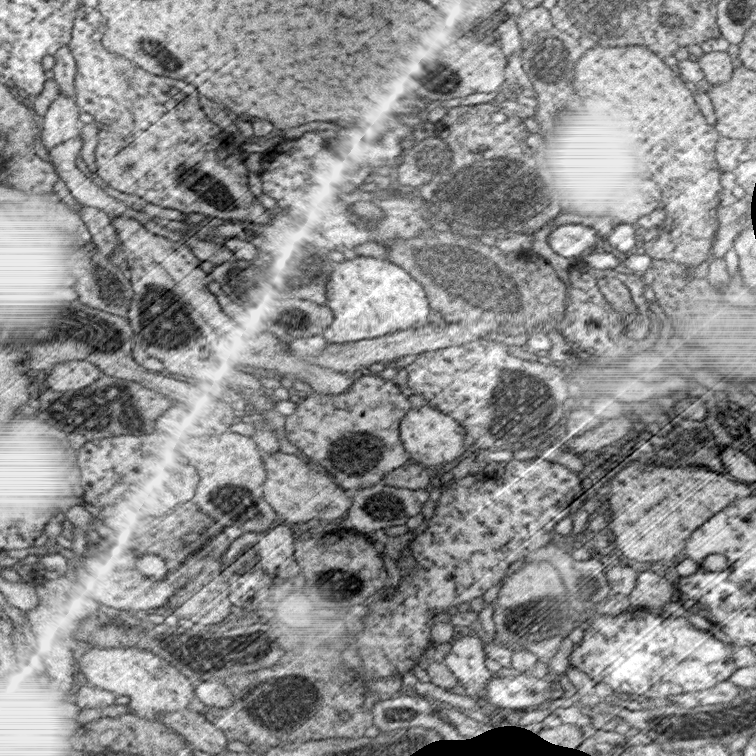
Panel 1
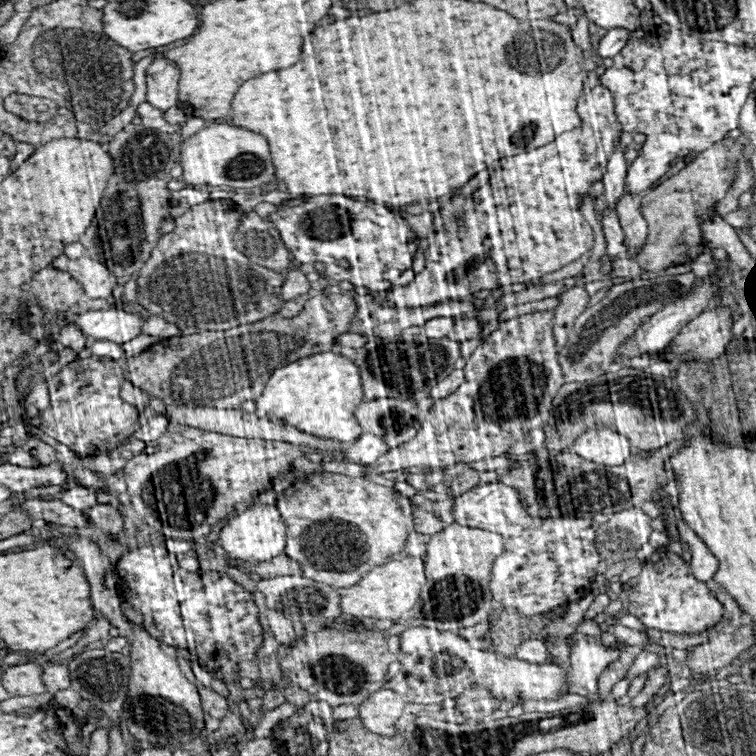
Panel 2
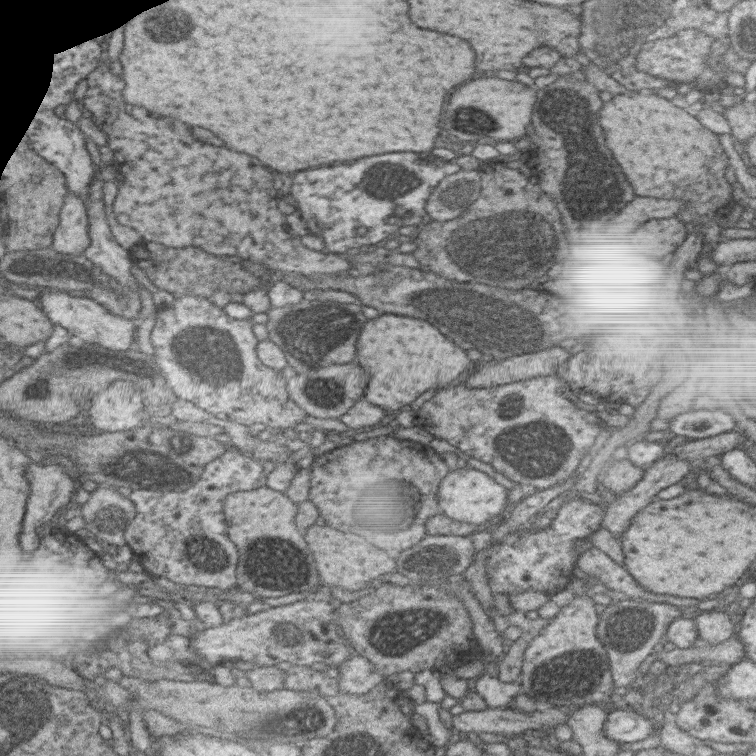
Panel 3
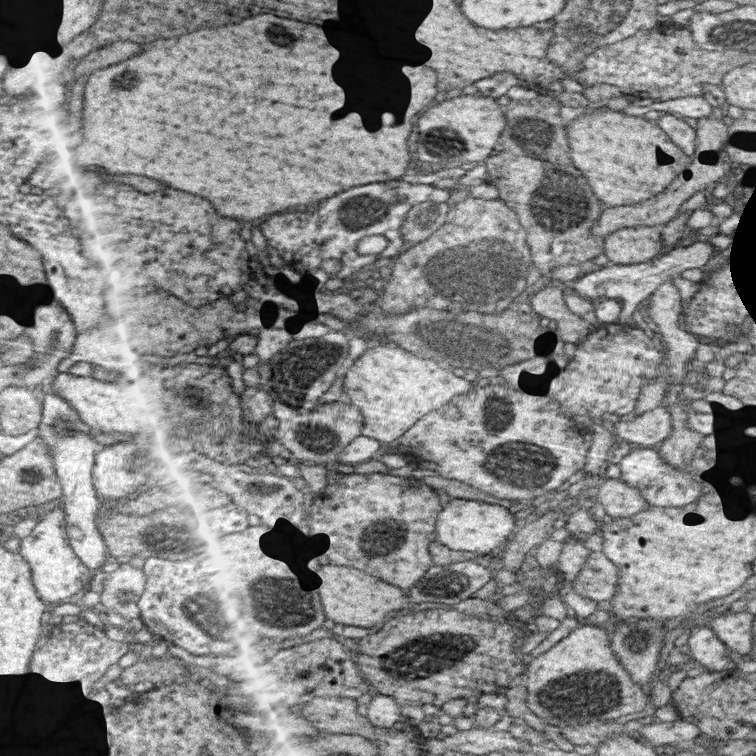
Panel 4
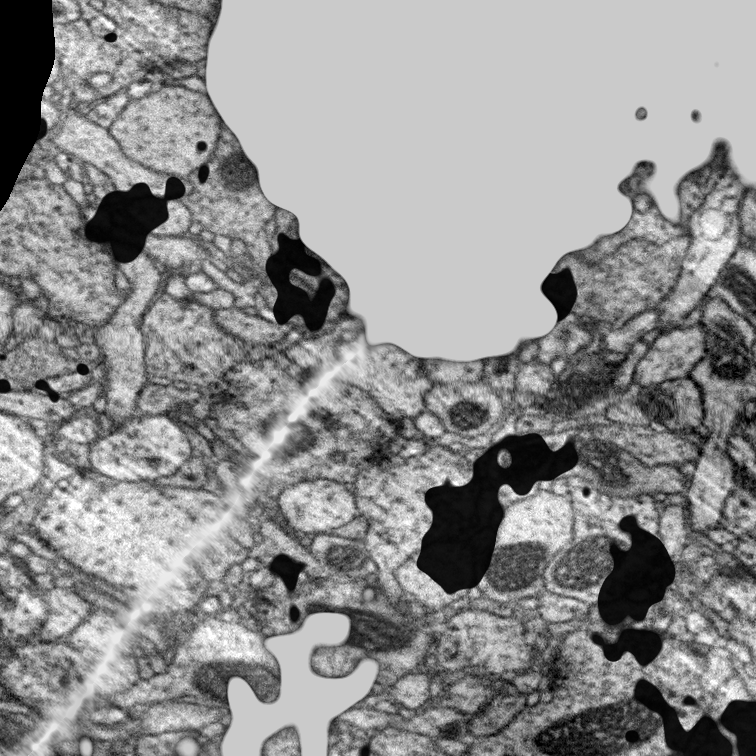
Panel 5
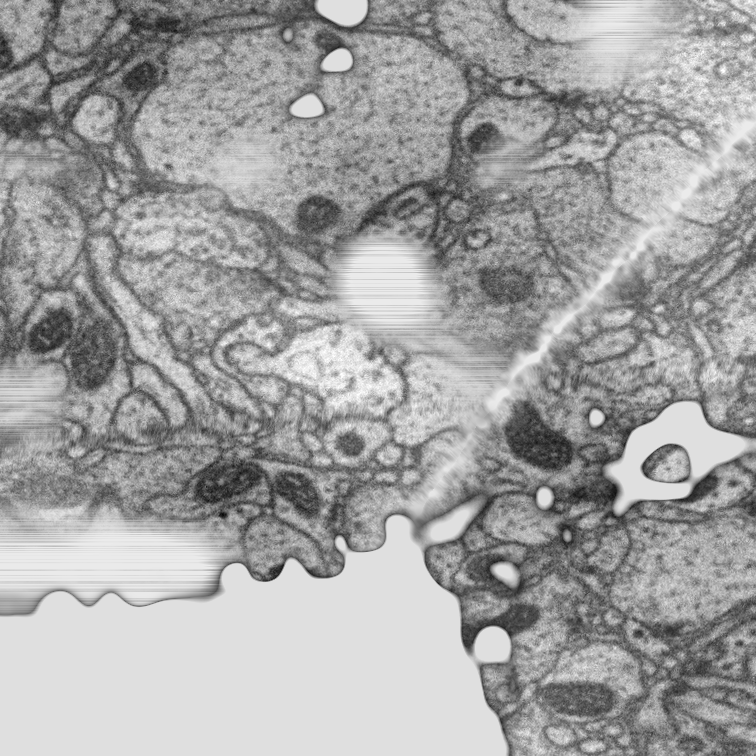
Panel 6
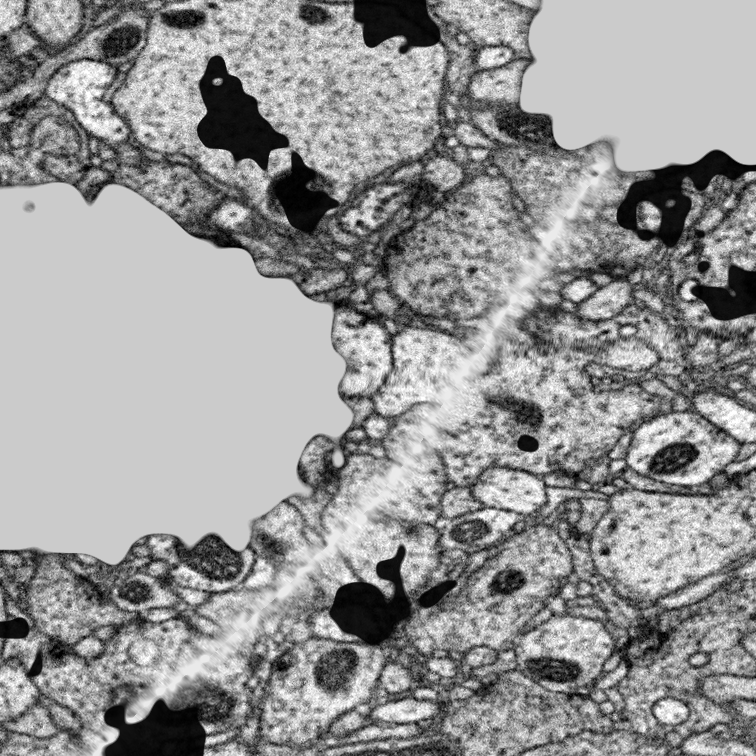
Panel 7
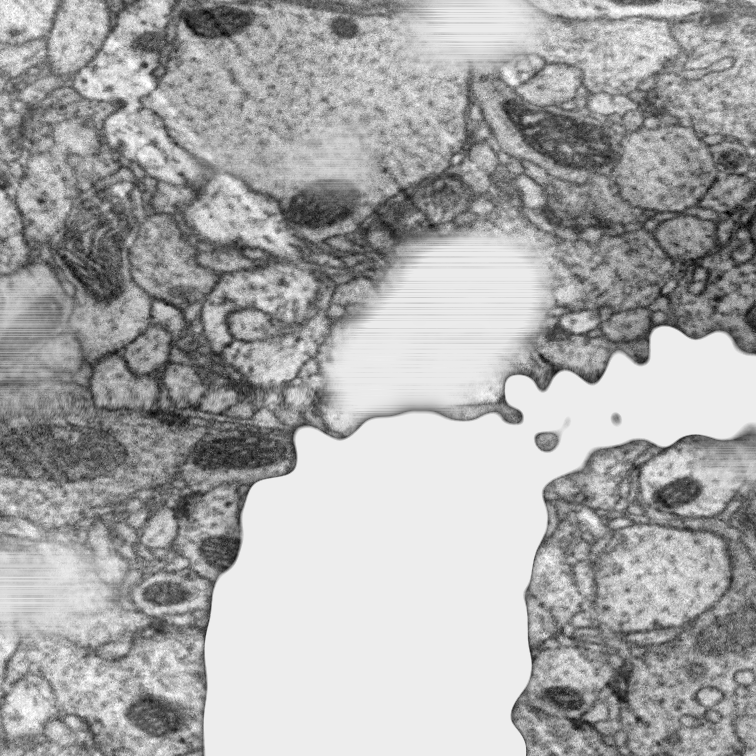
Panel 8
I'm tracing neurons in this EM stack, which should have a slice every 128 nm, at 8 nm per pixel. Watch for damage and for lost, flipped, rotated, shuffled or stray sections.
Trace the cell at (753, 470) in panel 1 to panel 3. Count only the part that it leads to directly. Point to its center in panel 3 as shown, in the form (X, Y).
(736, 462)

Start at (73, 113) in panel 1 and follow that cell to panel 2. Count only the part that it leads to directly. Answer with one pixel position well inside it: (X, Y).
(629, 207)

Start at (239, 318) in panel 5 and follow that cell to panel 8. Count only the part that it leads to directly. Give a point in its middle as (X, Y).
(628, 325)

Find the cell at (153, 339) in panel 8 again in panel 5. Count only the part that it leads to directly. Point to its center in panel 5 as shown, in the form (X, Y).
(678, 404)

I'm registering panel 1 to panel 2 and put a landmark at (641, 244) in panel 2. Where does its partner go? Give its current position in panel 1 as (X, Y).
(42, 167)

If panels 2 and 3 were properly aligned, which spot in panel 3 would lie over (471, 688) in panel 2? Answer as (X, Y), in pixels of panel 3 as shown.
(257, 653)

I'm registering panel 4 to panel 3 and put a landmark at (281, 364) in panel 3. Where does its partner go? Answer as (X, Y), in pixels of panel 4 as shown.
(265, 404)

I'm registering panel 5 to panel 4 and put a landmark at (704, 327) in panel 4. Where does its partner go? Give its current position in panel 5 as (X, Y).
(97, 301)

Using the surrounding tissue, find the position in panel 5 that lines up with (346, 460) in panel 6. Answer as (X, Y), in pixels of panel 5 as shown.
(465, 435)

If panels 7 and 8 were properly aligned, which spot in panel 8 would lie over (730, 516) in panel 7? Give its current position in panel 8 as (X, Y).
(731, 546)

